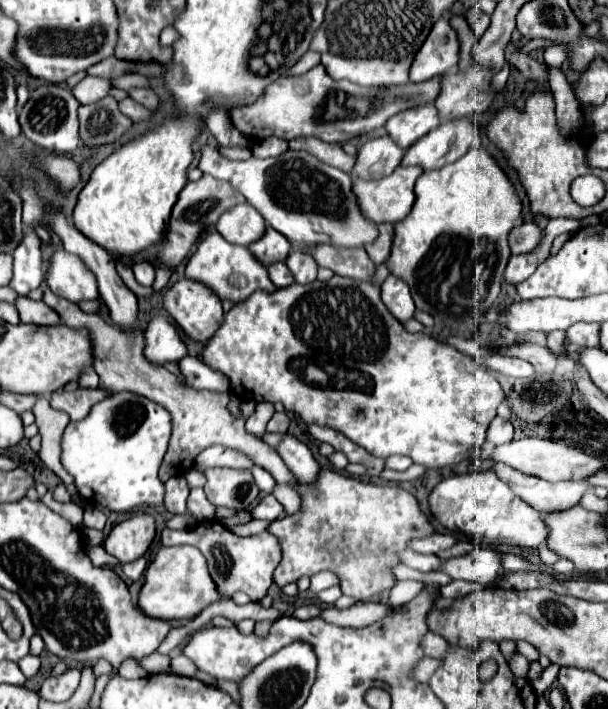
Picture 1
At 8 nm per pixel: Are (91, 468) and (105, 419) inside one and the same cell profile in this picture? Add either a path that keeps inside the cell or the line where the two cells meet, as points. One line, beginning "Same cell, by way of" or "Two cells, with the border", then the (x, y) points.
Same cell, by way of (98, 444)

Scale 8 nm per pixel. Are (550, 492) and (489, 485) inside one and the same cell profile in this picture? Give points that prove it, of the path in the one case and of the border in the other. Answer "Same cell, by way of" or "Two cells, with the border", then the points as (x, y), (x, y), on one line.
Two cells, with the border (487, 468), (492, 470), (495, 476), (498, 476), (518, 497), (521, 497), (526, 503), (529, 503), (534, 509), (541, 512)

